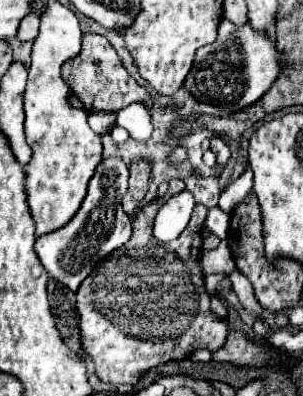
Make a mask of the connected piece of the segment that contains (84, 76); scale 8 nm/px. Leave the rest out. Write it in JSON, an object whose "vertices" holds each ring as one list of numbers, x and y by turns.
{"vertices":[[86,32,82,36,82,50,78,56,62,64,62,78,72,88,76,98,84,104,86,112,118,112,136,100,145,104,150,111,152,109,149,92,126,72,116,50,100,34]]}

